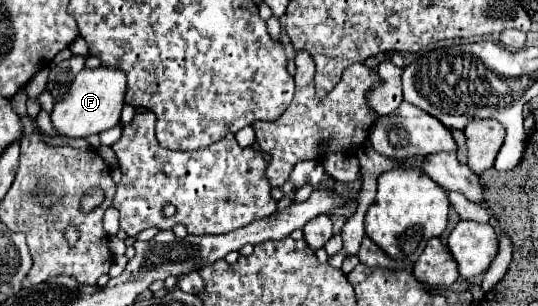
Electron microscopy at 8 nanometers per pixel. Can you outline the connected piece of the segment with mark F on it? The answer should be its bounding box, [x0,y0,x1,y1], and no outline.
[51,66,127,138]

